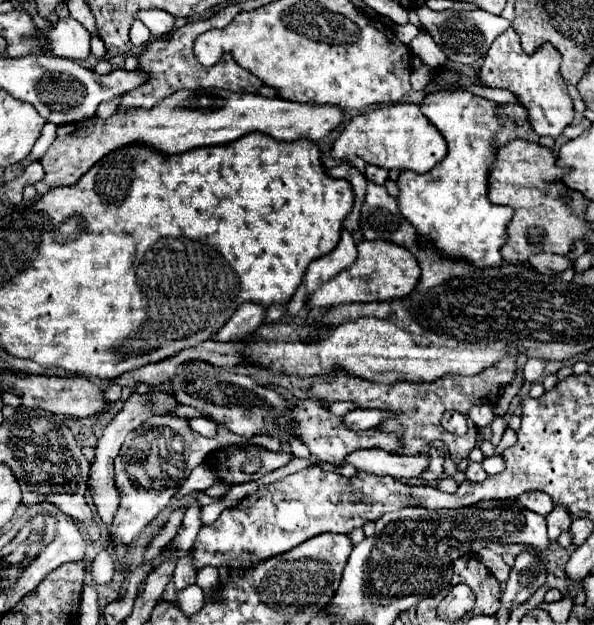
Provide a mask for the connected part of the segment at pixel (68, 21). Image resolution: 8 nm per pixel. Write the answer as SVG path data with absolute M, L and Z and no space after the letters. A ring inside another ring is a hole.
M64 17L50 25L46 39L50 55L54 57L66 57L74 61L86 61L90 57L90 33L74 17Z

